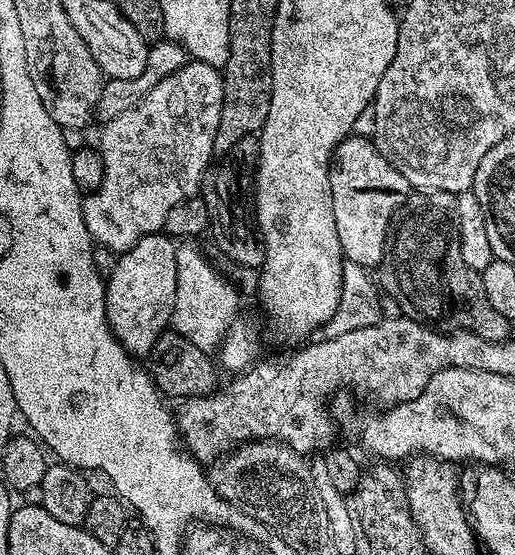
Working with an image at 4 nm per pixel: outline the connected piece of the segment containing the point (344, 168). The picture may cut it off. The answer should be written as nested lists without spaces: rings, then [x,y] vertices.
[[[357,136],[345,138],[334,149],[334,156],[330,160],[330,183],[336,236],[340,236],[343,259],[365,268],[377,267],[386,251],[392,219],[410,197],[412,187],[369,137]]]

